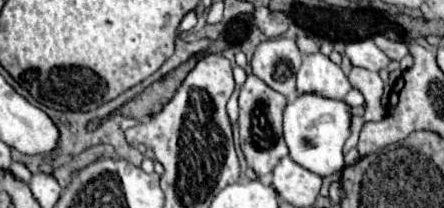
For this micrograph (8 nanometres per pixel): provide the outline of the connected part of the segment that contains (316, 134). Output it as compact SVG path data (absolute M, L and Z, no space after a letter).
M299 93L283 111L283 133L291 159L321 177L345 167L343 145L351 135L351 119L351 105L343 99L329 99L319 93Z

